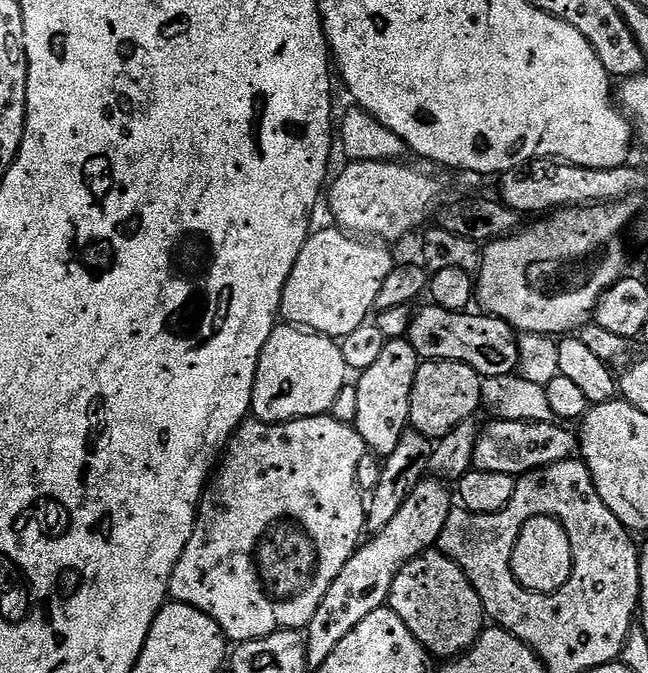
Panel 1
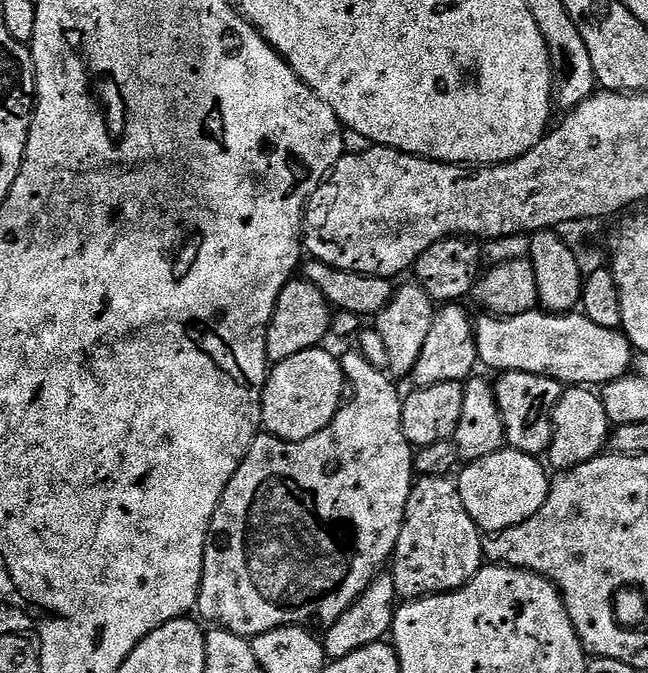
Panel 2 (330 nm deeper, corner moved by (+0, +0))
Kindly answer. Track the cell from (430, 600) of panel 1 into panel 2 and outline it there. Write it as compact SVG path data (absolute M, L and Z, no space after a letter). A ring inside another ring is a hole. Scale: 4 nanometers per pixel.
M421 476L412 485L412 493L406 506L402 530L398 534L396 549L392 551L390 571L394 578L396 595L401 601L420 600L424 596L437 596L453 592L474 578L485 567L484 536L480 528L466 514L462 506L462 494L456 488L456 480L448 476Z

